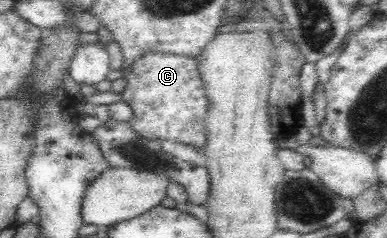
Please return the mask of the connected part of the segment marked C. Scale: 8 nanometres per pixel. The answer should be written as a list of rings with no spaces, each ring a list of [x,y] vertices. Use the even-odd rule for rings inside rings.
[[[146,52],[132,63],[129,71],[124,71],[126,88],[122,91],[122,100],[132,107],[133,115],[129,125],[141,137],[158,140],[173,140],[186,143],[198,149],[204,149],[204,117],[208,111],[208,99],[204,95],[204,83],[196,59],[180,54],[162,54],[162,52]]]

